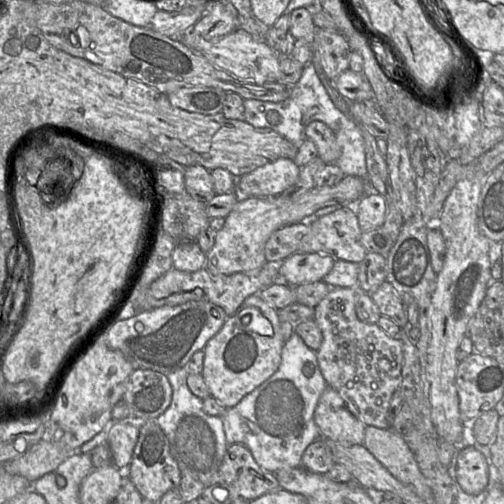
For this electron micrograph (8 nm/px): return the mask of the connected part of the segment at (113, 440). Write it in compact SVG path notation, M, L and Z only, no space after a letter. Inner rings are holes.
M115 424L108 434L107 444L113 455L113 465L117 468L129 466L135 445L138 440L139 428L134 424Z

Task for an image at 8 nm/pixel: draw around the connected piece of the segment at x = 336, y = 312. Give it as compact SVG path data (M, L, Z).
M331 287L327 295L314 307L313 320L320 328L323 341L316 351L321 373L328 386L350 399L357 407L360 419L366 426L390 428L387 411L393 393L399 389L402 378L403 354L401 341L388 336L378 325L360 321L356 315L355 288Z

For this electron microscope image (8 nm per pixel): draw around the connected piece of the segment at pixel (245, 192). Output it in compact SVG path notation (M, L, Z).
M279 158L237 179L242 197L273 197L291 187L298 179L300 167L294 160Z

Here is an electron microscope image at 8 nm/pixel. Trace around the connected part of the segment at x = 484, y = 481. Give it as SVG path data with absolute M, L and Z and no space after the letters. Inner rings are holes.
M459 446L454 475L461 489L477 495L488 485L489 468L484 455L473 446Z

